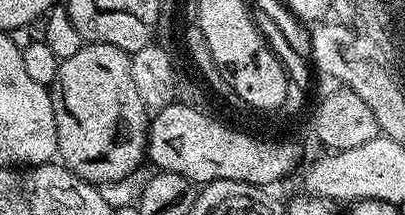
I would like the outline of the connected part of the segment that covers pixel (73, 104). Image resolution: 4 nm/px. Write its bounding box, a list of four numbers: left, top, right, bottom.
[49,42,148,182]

